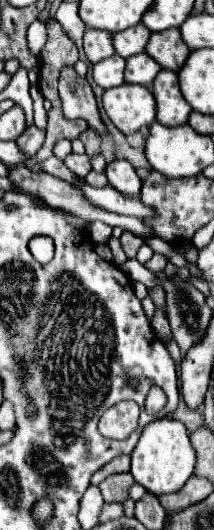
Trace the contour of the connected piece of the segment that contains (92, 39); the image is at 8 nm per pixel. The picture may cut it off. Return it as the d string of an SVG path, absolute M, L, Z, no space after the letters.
M87 29L85 37L83 37L83 49L91 63L99 63L99 61L115 55L113 33L99 31L99 29Z

